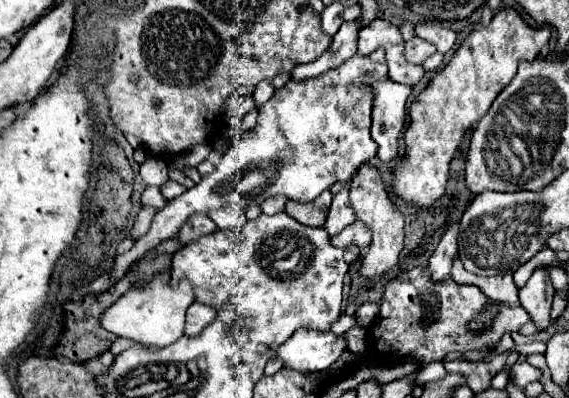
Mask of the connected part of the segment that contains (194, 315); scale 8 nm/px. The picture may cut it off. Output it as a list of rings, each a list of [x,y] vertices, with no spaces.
[[[193,302],[187,310],[187,324],[185,324],[185,334],[187,336],[199,336],[201,330],[215,320],[215,310],[211,306]]]

